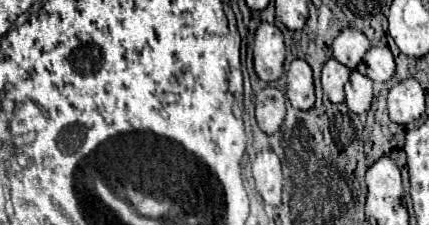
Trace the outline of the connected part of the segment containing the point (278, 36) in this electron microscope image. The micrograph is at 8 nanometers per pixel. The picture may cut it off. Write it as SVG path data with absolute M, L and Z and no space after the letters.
M261 22L257 28L253 42L253 60L257 76L265 82L273 82L283 74L285 44L283 34L275 24Z

